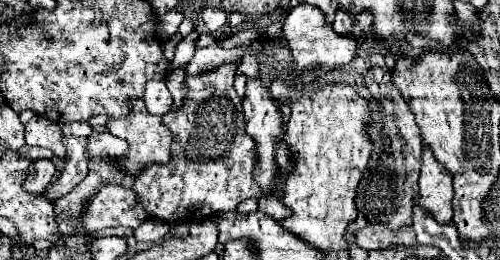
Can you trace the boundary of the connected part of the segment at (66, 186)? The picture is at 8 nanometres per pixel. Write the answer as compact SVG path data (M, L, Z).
M63 137L63 139L65 139L65 149L67 149L65 153L67 165L61 169L59 179L53 181L45 193L41 193L51 203L67 195L77 183L81 183L81 179L87 177L87 165L89 165L87 137Z

